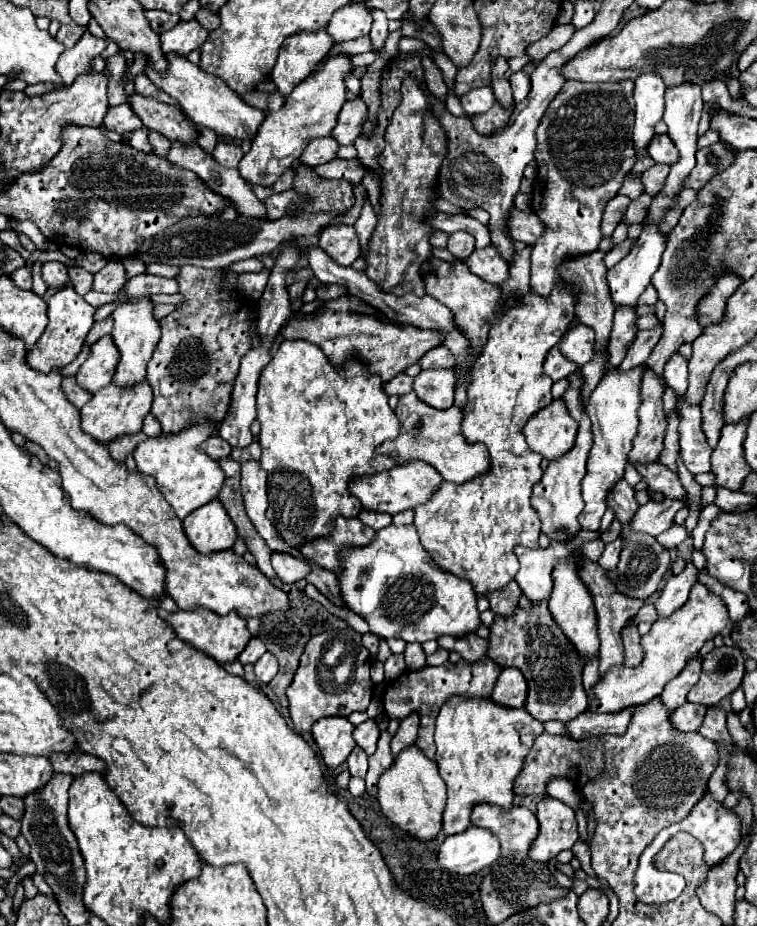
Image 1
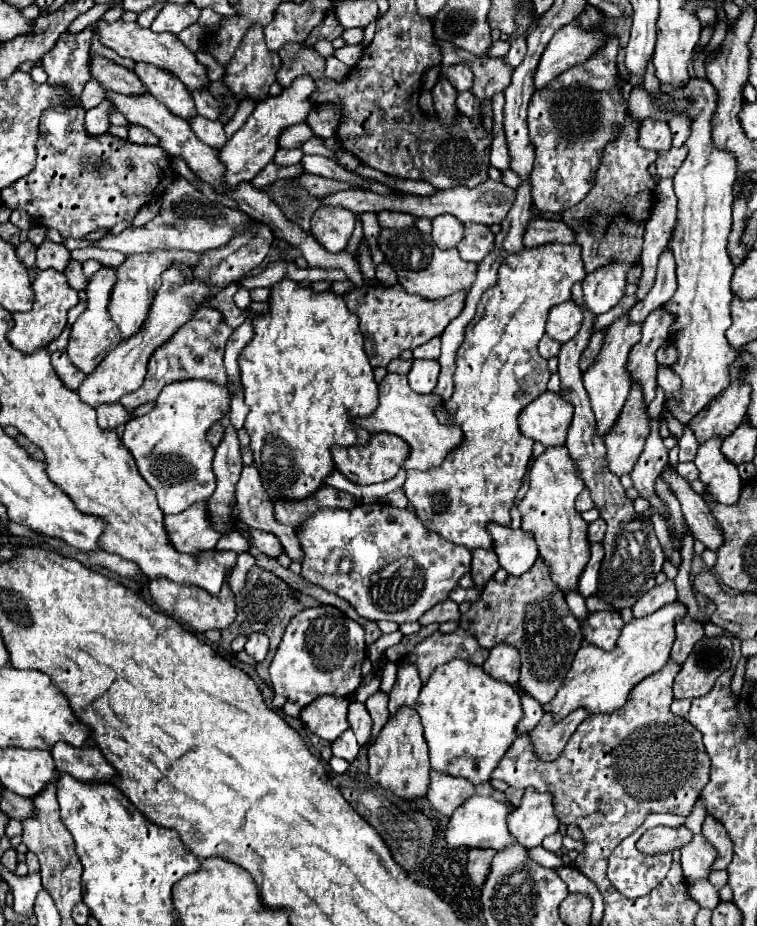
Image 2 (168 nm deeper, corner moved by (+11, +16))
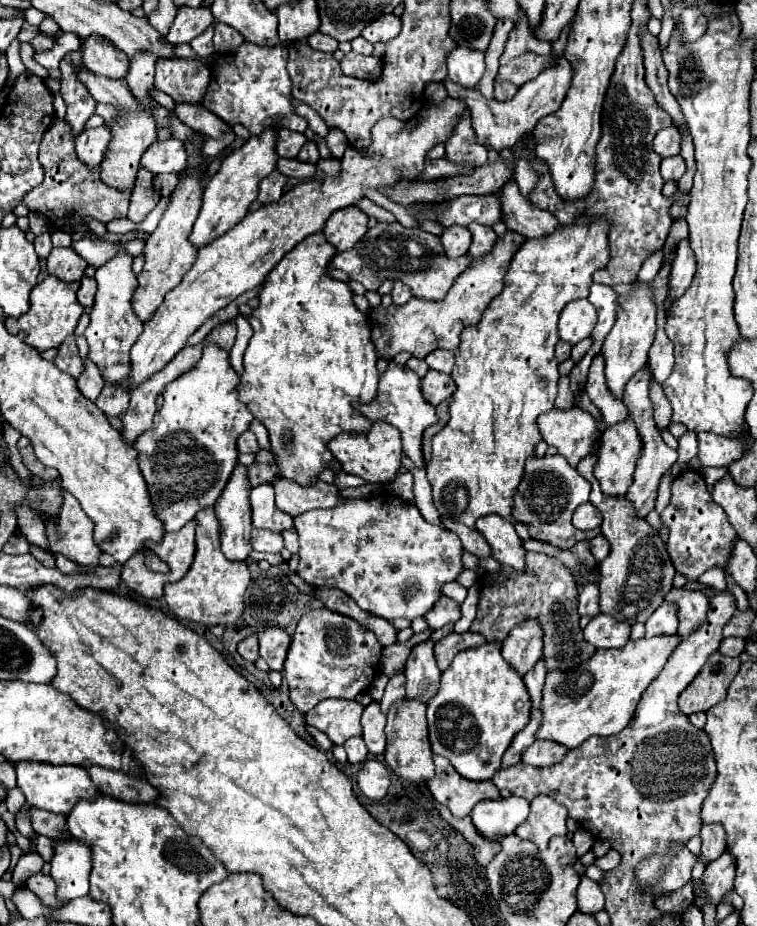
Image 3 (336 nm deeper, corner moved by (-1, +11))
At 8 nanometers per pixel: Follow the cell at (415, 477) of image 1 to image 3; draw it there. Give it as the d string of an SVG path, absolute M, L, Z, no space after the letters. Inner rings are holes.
M374 423L372 429L362 435L340 433L340 437L334 437L328 443L328 449L332 449L334 457L340 461L342 471L356 475L368 483L390 483L402 469L402 437L400 431L392 425Z

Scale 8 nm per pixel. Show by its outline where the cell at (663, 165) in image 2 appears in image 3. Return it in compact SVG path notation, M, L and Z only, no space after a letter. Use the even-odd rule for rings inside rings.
M676 155L676 157L666 157L666 159L662 159L660 173L662 173L664 181L668 181L668 179L678 181L678 179L686 173L686 161L684 161L680 155Z

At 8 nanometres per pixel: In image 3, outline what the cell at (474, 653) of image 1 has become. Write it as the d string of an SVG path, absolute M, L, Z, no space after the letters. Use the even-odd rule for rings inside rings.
M442 597L436 603L436 609L432 609L432 613L428 613L426 617L430 629L440 629L448 623L456 623L458 619L460 619L460 605L450 597Z

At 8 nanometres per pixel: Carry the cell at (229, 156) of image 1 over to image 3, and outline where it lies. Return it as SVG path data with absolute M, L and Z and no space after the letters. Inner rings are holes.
M180 103L180 105L176 105L174 113L180 117L180 121L184 121L188 127L196 129L198 133L202 133L206 137L220 139L232 131L230 125L226 125L226 121L222 121L220 117L216 117L214 113L210 113L202 105Z

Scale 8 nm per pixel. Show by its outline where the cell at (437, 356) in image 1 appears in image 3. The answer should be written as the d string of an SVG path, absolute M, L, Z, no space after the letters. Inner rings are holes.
M436 349L436 351L432 351L424 361L428 363L430 369L442 371L442 373L452 373L452 369L454 369L454 351Z

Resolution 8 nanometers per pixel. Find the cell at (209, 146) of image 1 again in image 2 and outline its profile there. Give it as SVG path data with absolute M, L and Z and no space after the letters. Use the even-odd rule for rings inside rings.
M138 62L134 72L144 84L146 92L150 92L156 100L160 100L170 112L174 112L184 120L196 116L192 94L188 92L188 88L184 88L178 76L172 76L170 72L164 72L162 68L144 62Z

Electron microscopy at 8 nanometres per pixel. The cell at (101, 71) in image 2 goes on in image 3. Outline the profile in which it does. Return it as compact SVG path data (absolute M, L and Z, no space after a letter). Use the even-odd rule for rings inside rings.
M92 37L92 41L82 41L82 57L86 69L100 77L126 79L128 75L128 67L130 67L128 57L112 49L108 41L96 41L96 37Z

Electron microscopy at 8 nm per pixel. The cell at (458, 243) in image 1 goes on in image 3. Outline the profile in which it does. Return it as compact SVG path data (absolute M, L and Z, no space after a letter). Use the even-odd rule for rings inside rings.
M460 225L446 227L440 239L442 239L446 255L452 257L452 259L456 259L460 255L466 255L468 247L470 247L470 241L472 241L470 231L466 227L460 227Z

